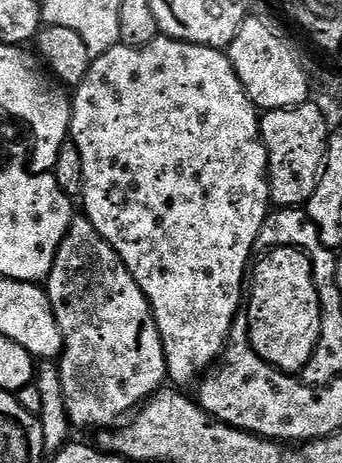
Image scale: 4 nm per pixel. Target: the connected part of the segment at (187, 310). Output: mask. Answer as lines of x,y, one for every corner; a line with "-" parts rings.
163,35
148,42
148,46
139,48
119,42
103,56
93,57
84,82
77,85
75,92
78,93
73,93
72,96
69,139
80,150
80,162
84,162
84,186
80,203
86,207
85,219
90,220
100,235
118,251
132,278
136,278
136,282
142,287
142,293
148,298
154,312
154,321
162,335
169,383
174,386
193,385
227,351
230,330
239,315
238,307
241,309
244,304
242,279
246,276
246,267
250,268
252,264
250,251
255,251
258,235
272,208
259,109
248,98
225,51

